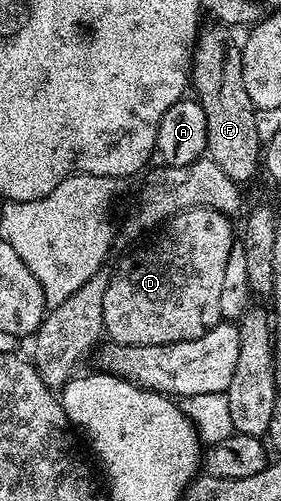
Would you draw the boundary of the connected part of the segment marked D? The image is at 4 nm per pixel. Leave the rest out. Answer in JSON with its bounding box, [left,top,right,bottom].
[103,207,235,345]

